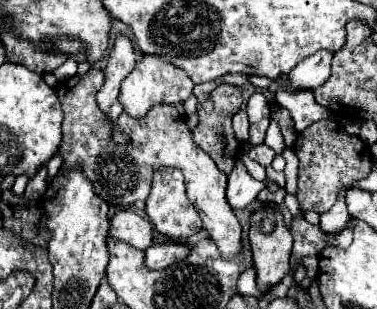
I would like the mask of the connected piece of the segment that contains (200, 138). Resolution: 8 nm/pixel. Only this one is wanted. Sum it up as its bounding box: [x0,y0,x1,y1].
[191,85,243,175]

